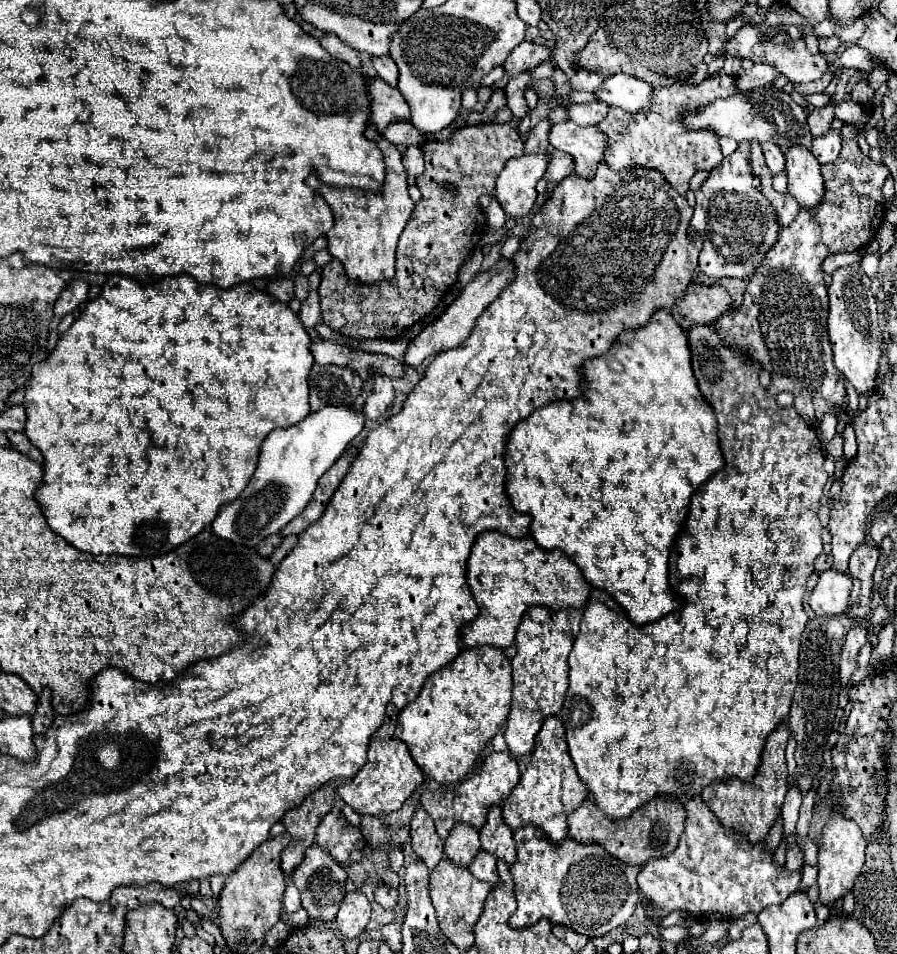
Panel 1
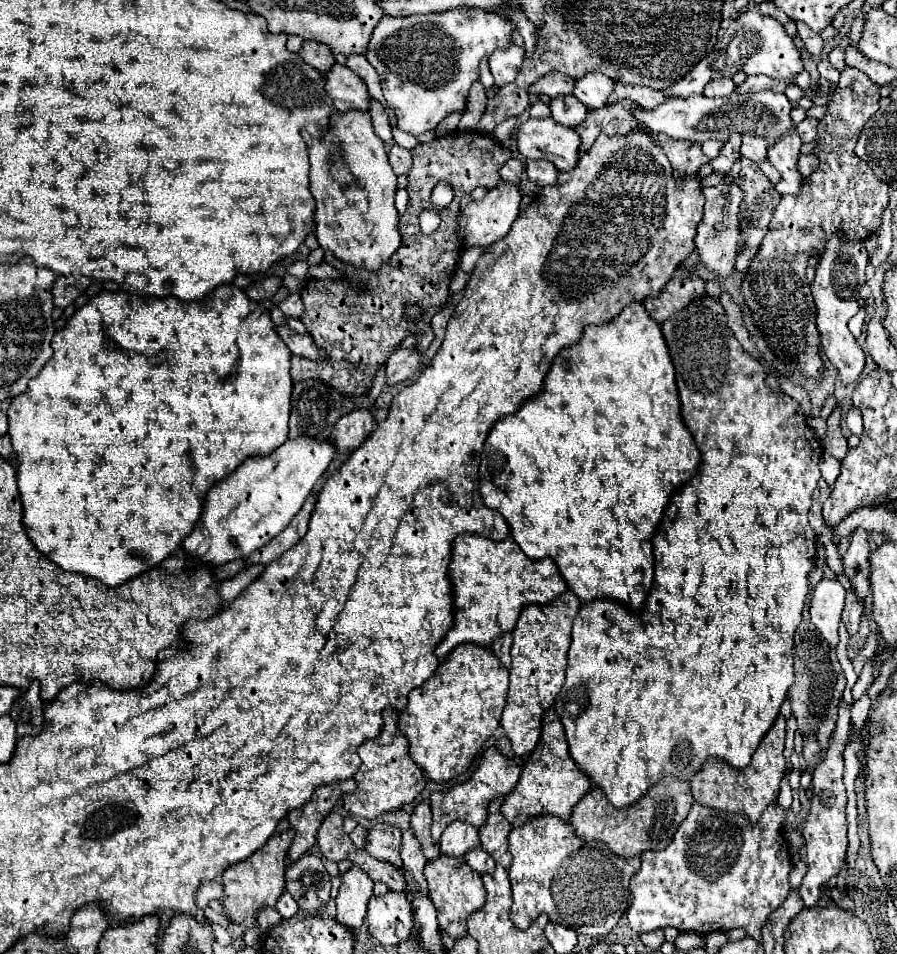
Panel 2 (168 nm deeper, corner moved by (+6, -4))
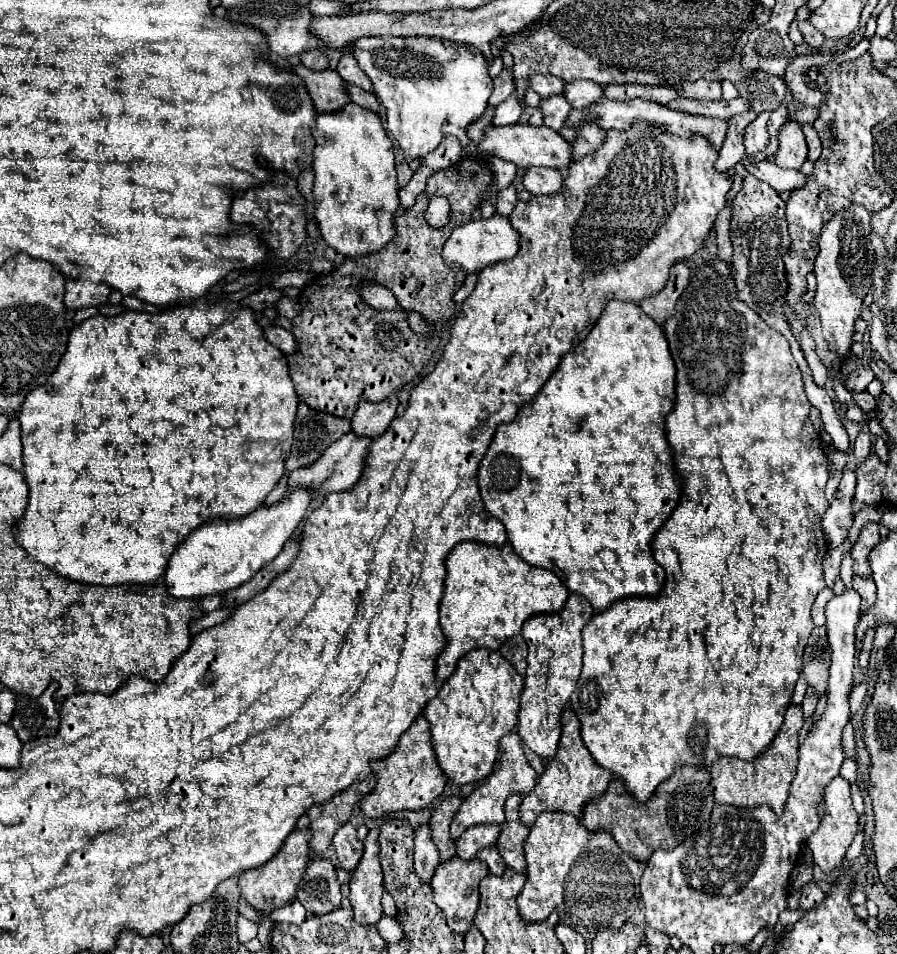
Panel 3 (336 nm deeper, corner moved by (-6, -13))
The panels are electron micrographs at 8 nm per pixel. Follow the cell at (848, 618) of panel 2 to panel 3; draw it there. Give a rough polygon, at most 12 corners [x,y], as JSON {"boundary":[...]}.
{"boundary":[[853,576],[861,594],[861,614],[875,602],[875,582]]}

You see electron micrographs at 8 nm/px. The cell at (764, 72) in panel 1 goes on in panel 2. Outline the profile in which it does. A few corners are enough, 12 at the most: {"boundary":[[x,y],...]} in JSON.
{"boundary":[[715,79],[705,85],[705,97],[727,97],[735,91],[731,79]]}

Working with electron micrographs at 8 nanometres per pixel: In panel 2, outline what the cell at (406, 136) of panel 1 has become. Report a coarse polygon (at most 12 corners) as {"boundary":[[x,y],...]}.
{"boundary":[[371,101],[369,113],[373,117],[375,133],[393,143],[389,117],[379,101]]}

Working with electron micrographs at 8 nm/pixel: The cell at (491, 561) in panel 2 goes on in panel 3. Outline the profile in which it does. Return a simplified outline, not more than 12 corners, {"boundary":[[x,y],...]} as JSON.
{"boundary":[[471,540],[447,556],[447,680],[473,648],[497,650],[527,618],[561,612],[555,572]]}

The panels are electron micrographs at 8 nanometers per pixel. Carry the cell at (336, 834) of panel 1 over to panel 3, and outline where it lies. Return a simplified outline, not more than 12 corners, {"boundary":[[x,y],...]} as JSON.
{"boundary":[[343,824],[335,836],[339,868],[351,872],[363,856],[355,826]]}

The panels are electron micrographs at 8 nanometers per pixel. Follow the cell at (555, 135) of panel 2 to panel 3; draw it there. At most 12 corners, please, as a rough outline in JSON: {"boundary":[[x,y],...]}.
{"boundary":[[531,124],[487,128],[479,152],[565,172],[571,142]]}

